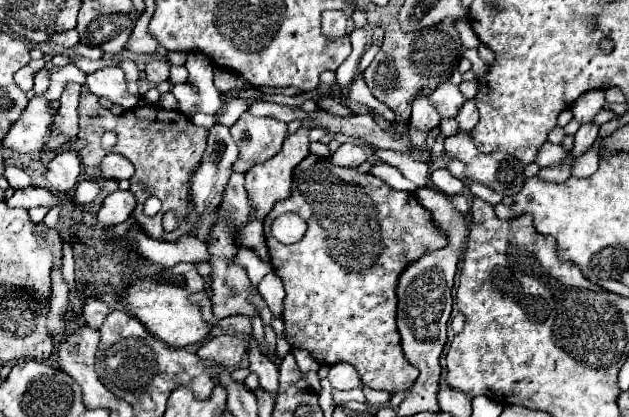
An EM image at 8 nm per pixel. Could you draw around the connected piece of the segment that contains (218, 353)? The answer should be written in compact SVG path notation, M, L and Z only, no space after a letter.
M220 334L210 338L198 348L198 356L212 362L222 362L222 366L236 366L240 364L242 356L248 350L248 342L234 334Z

